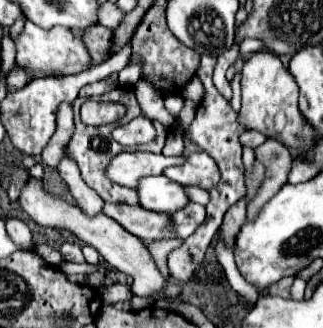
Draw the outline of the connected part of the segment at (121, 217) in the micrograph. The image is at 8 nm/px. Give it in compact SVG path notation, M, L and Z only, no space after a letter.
M105 203L105 215L123 225L129 233L139 237L143 243L151 243L155 239L171 239L175 237L175 225L167 213L147 211L143 207L129 205L111 205Z

